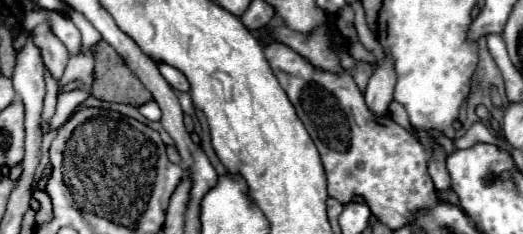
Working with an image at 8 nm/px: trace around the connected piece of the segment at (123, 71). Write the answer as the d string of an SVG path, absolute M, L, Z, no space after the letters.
M105 41L97 43L97 65L95 65L95 81L91 87L93 97L103 101L117 101L139 107L151 99L151 93L139 81L139 77L121 61L115 49Z

